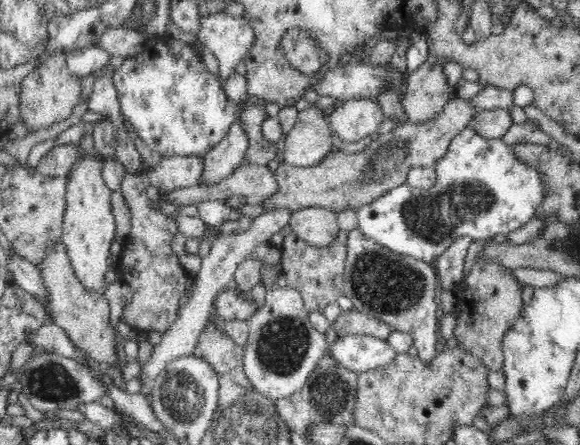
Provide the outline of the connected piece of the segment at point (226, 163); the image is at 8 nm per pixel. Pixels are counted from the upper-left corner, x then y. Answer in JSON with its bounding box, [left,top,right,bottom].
[200,123,248,186]

